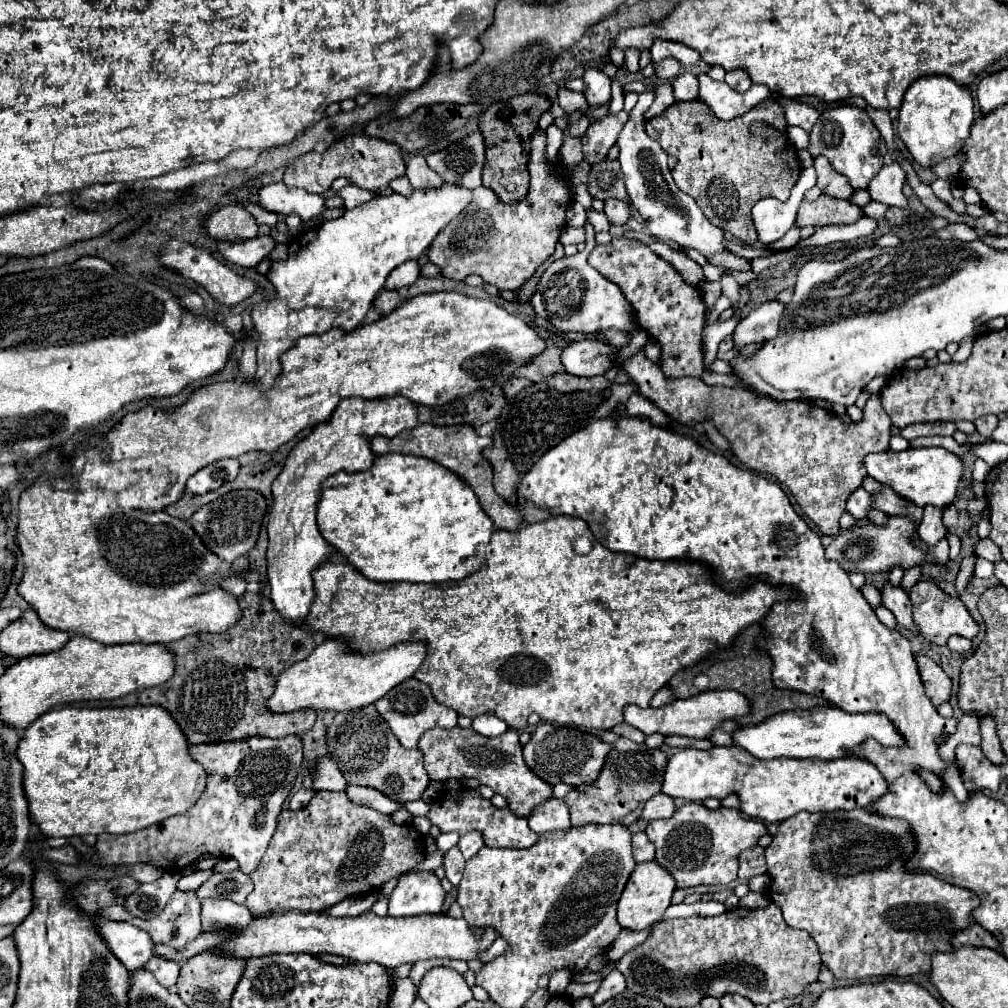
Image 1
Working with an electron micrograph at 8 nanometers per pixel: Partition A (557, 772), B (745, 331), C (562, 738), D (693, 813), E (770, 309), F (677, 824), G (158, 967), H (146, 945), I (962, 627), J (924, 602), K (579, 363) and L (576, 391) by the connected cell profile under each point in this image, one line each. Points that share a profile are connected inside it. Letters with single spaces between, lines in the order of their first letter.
A C
B E
D F
G
H
I J
K
L

